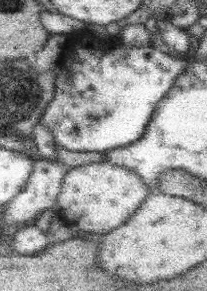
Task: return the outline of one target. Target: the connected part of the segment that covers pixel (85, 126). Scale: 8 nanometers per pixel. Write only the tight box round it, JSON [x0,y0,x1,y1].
[40,46,188,152]

